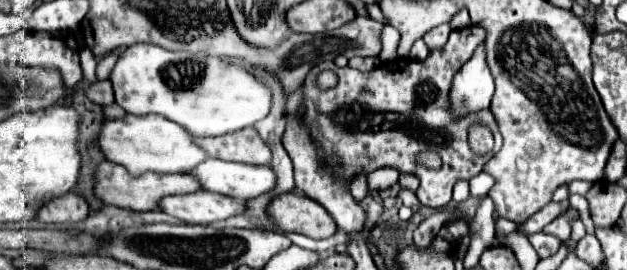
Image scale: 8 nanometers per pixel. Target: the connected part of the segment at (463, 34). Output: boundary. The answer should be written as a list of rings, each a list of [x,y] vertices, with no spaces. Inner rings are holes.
[[[467,26],[461,30],[453,30],[449,34],[447,44],[441,50],[429,52],[423,62],[397,58],[395,68],[393,62],[383,62],[381,66],[361,72],[349,66],[337,68],[333,62],[323,62],[309,70],[303,82],[303,122],[309,130],[309,136],[319,132],[321,136],[321,158],[329,164],[339,166],[339,178],[355,178],[357,174],[373,172],[377,168],[397,168],[403,174],[417,174],[419,188],[417,198],[421,204],[431,208],[445,208],[451,202],[453,184],[461,178],[469,180],[481,172],[481,166],[489,160],[485,156],[477,156],[469,146],[469,128],[471,124],[483,122],[493,138],[493,154],[501,148],[501,134],[497,132],[497,124],[489,110],[479,114],[471,114],[461,122],[453,122],[447,112],[449,106],[449,86],[455,72],[473,56],[473,50],[485,40],[486,31],[480,26]],[[321,68],[333,68],[339,74],[339,84],[333,90],[321,92],[313,84],[313,76]],[[423,150],[439,152],[443,158],[441,172],[427,170],[415,164],[415,154]]]

